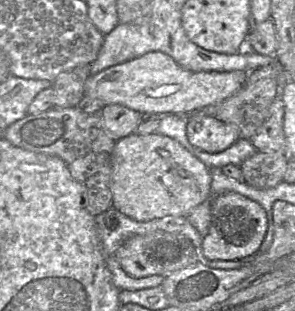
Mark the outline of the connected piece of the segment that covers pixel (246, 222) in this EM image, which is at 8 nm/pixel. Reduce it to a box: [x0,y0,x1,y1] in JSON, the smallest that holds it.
[201,192,267,262]

